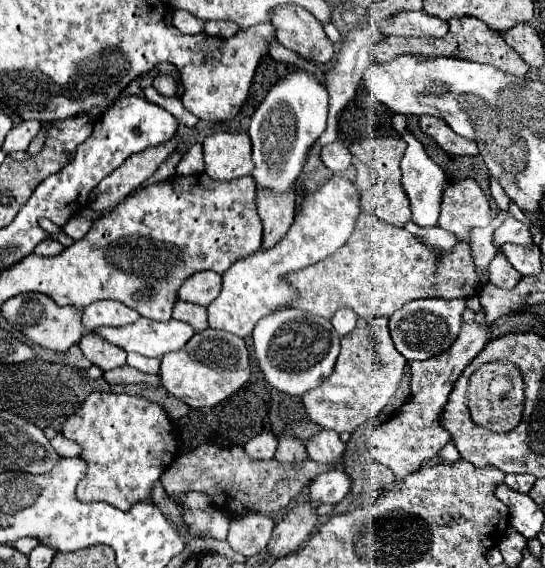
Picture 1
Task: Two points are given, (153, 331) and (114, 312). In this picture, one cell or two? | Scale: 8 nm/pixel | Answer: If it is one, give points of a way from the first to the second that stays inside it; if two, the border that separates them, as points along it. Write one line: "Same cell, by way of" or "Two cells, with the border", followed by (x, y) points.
Two cells, with the border (94, 331), (96, 328), (99, 327), (123, 328), (124, 326), (137, 322), (141, 317)

